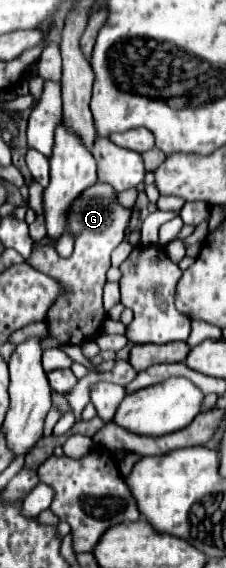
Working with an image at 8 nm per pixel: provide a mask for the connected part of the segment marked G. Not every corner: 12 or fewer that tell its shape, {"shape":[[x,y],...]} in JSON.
{"shape":[[110,185],[72,205],[74,251],[26,259],[56,277],[42,351],[94,339],[108,319],[102,287],[132,207]]}

